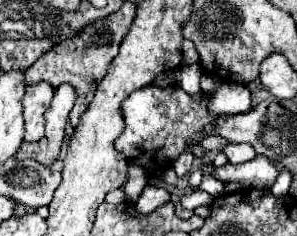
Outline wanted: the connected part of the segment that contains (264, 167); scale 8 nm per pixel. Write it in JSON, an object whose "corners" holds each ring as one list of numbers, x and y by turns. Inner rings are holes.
{"corners":[[256,156,254,160,236,164,236,166,230,162,220,168,212,164,204,164,200,166,200,170,202,170,202,176,214,176,220,182,236,182,242,188,270,188,276,176,280,174,276,166,264,156]]}

